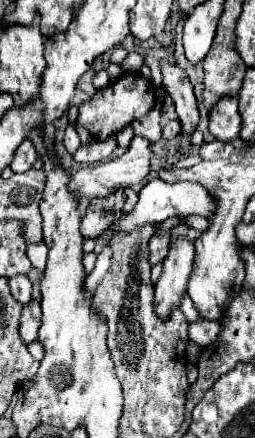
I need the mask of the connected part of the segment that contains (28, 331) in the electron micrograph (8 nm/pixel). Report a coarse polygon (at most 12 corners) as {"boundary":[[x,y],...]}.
{"boundary":[[29,301],[21,313],[19,335],[29,345],[41,325],[41,303]]}

